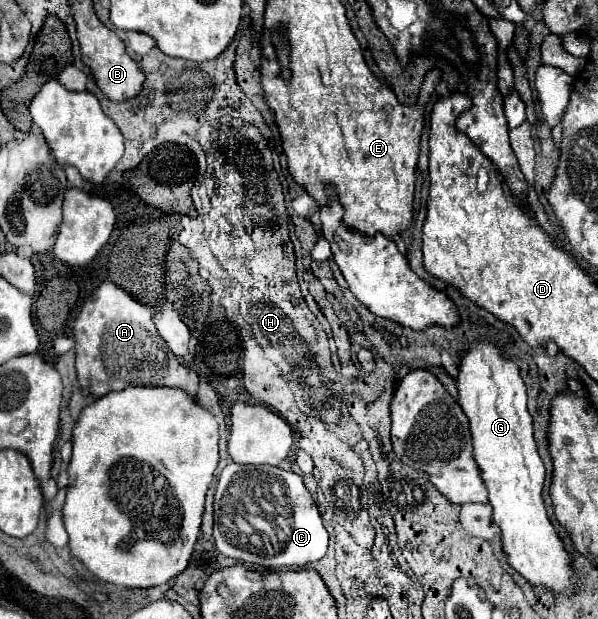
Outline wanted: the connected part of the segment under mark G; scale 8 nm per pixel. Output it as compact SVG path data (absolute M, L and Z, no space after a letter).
M472 343L458 365L458 395L460 407L470 419L470 433L474 443L474 459L480 469L480 477L488 489L488 499L494 509L494 523L502 529L502 553L508 565L520 573L530 585L550 589L554 595L572 597L578 593L578 575L572 567L572 555L566 551L562 539L558 537L554 525L550 523L542 499L546 469L536 451L536 441L532 437L532 417L526 409L526 385L514 361L502 357L502 353L492 343Z

